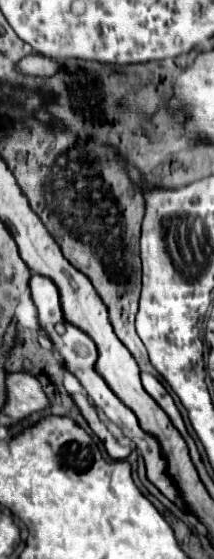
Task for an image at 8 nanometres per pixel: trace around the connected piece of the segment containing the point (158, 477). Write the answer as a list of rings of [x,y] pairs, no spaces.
[[[33,275],[31,277],[31,295],[33,295],[33,303],[39,311],[39,321],[41,321],[41,327],[47,331],[47,335],[51,337],[53,345],[55,345],[55,351],[61,355],[61,359],[65,361],[65,367],[81,381],[81,385],[85,387],[87,395],[93,399],[93,403],[103,409],[103,413],[107,415],[109,421],[113,421],[125,437],[129,437],[141,451],[143,459],[145,459],[145,467],[147,467],[147,479],[169,499],[173,501],[183,513],[189,513],[187,507],[183,507],[183,501],[179,499],[179,493],[175,493],[175,487],[171,487],[171,479],[167,479],[167,475],[163,475],[163,453],[159,449],[159,441],[155,437],[151,437],[147,431],[143,431],[139,427],[139,421],[135,417],[135,413],[119,399],[115,397],[115,393],[111,391],[111,387],[105,383],[105,379],[95,371],[95,361],[97,361],[97,347],[93,343],[93,339],[83,333],[81,329],[73,327],[69,321],[65,321],[63,317],[63,309],[61,309],[61,299],[59,299],[59,291],[55,287],[55,283],[47,277],[41,277],[41,275]]]

